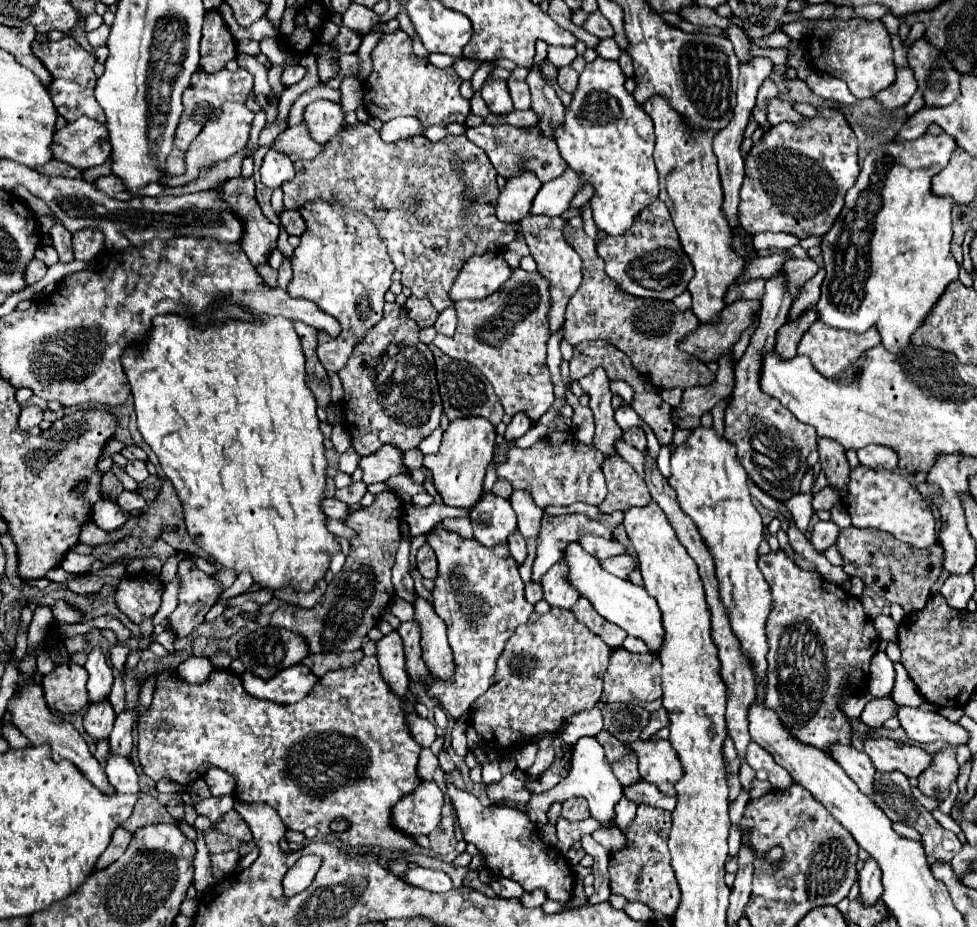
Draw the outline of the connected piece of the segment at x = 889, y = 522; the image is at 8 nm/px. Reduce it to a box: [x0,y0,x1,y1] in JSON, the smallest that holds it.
[844,464,936,548]

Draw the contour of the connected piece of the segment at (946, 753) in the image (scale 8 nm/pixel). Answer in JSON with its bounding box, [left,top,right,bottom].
[918,746,958,800]

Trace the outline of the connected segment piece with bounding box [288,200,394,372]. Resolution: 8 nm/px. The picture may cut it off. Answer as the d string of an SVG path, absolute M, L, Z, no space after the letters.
M310 200L302 204L298 212L306 222L306 230L292 254L294 278L288 286L288 294L312 300L342 324L338 338L326 338L324 332L318 332L318 360L326 370L338 372L346 366L354 342L382 318L384 294L390 288L394 264L378 230L360 212L326 200Z

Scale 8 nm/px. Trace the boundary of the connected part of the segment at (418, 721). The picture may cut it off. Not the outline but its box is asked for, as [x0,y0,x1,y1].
[406,712,436,748]

